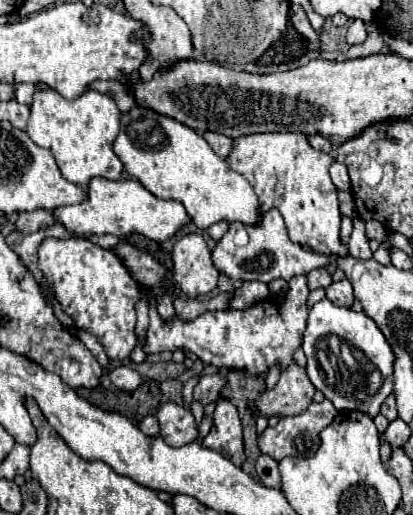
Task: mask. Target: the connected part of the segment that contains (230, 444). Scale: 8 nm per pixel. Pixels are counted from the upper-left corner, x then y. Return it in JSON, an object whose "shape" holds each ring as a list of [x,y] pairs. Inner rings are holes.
{"shape":[[[220,400],[214,410],[214,426],[210,434],[202,440],[202,446],[212,448],[232,460],[236,466],[244,462],[242,448],[242,424],[236,406],[230,400]]]}

